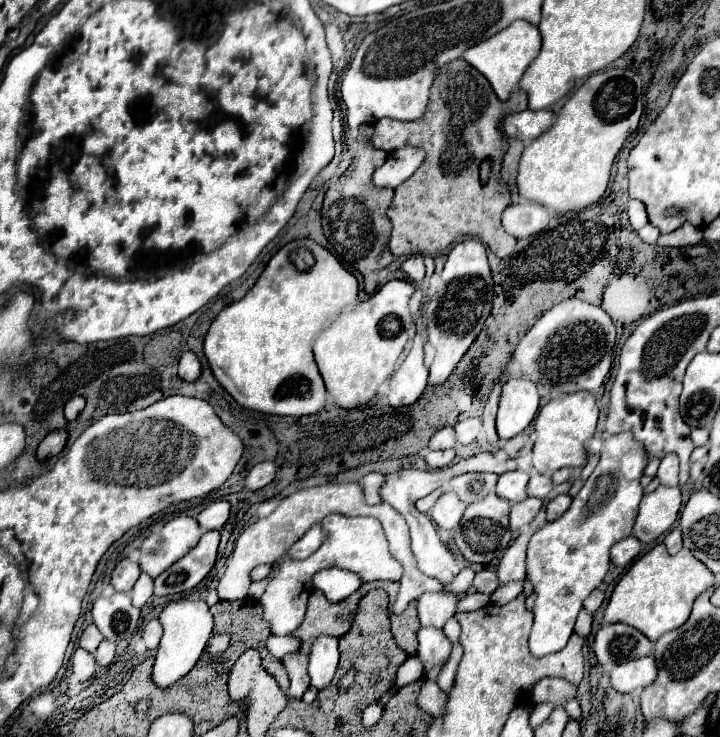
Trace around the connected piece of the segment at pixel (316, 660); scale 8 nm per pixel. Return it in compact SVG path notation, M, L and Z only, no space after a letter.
M321 638L315 640L311 656L309 656L309 676L311 686L325 688L331 684L335 670L339 662L339 650L337 650L337 638Z

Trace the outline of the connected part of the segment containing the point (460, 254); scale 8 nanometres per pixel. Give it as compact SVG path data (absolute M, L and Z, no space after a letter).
M467 238L455 244L449 252L449 260L443 268L441 278L445 286L439 288L435 296L429 298L429 304L425 302L423 306L429 342L435 348L435 358L429 368L429 384L443 384L443 380L447 380L451 370L457 366L461 356L481 332L481 326L491 312L493 280L483 242L477 238Z

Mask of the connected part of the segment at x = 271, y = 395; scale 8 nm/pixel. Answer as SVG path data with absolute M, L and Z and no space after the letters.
M311 238L285 244L269 260L255 286L211 322L205 336L209 368L219 384L249 410L279 416L319 412L327 390L311 346L325 320L357 302L357 292L357 278L329 250Z

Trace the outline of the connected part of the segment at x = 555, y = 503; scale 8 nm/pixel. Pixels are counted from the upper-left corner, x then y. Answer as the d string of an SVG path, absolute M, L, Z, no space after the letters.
M561 494L555 500L549 502L547 506L547 520L557 520L563 512L567 512L567 508L571 506L571 496L569 494Z

